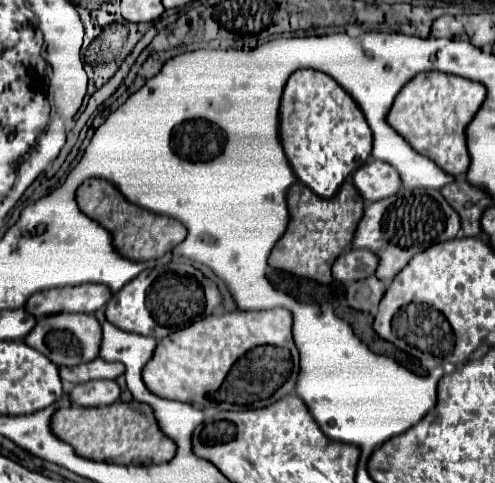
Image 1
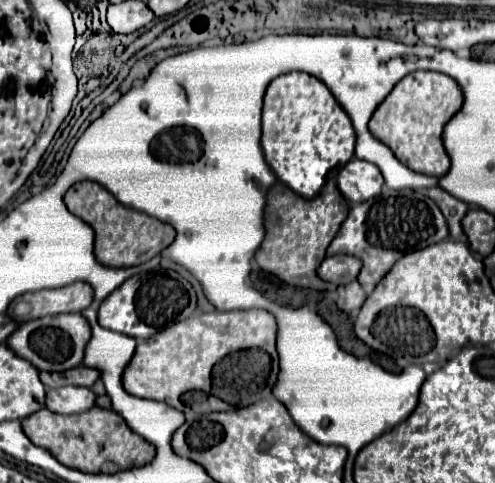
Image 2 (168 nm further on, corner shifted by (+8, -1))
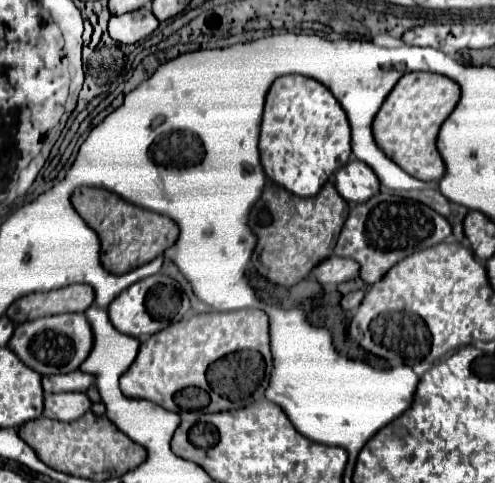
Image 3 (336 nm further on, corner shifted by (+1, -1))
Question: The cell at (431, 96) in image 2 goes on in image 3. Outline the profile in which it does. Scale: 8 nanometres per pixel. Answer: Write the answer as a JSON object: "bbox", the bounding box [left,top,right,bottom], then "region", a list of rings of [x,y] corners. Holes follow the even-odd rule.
{"bbox":[373,72,459,180],"region":[[[411,72],[405,74],[391,94],[385,98],[383,106],[373,120],[373,136],[377,146],[391,158],[399,168],[419,180],[441,180],[445,174],[445,164],[437,152],[435,140],[441,124],[453,112],[459,102],[459,86],[441,74],[431,72]]]}

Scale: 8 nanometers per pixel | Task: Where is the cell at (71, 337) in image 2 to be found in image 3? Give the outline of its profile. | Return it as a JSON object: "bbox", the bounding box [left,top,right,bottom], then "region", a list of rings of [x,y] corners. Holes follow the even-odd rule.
{"bbox":[7,314,93,376],"region":[[[57,314],[19,324],[7,346],[19,356],[19,360],[23,360],[23,364],[39,372],[41,376],[67,374],[77,370],[89,356],[93,346],[93,332],[85,314]]]}

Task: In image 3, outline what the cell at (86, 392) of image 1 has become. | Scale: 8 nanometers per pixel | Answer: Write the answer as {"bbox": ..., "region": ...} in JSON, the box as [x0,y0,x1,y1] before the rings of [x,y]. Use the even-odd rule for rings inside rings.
{"bbox":[43,392,91,422],"region":[[[63,392],[63,394],[45,394],[45,408],[43,416],[73,422],[81,418],[89,410],[91,402],[83,392]]]}

